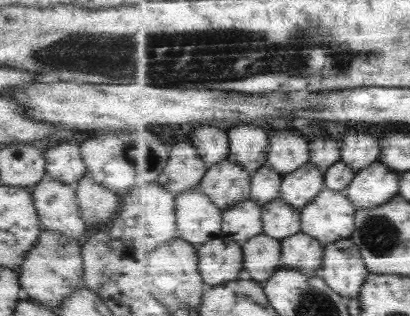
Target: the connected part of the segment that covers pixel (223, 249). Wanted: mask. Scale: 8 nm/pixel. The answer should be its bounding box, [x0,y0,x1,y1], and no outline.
[199,236,246,287]

